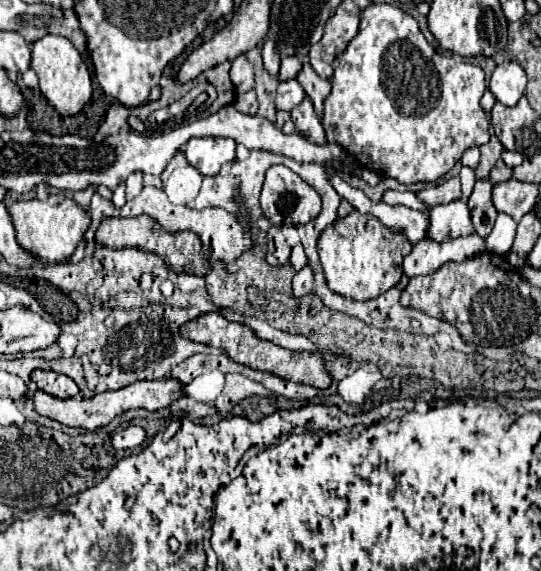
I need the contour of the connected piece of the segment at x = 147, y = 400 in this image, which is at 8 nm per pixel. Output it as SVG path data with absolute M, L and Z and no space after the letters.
M158 379L158 381L136 381L124 389L118 391L106 391L106 393L98 393L92 399L86 397L70 397L70 399L56 399L44 391L34 391L34 395L30 395L34 411L60 421L62 425L68 427L80 427L80 429L88 429L94 431L98 427L108 425L116 415L128 411L128 409L148 409L148 411L158 411L168 407L172 401L184 397L184 385L178 379Z

